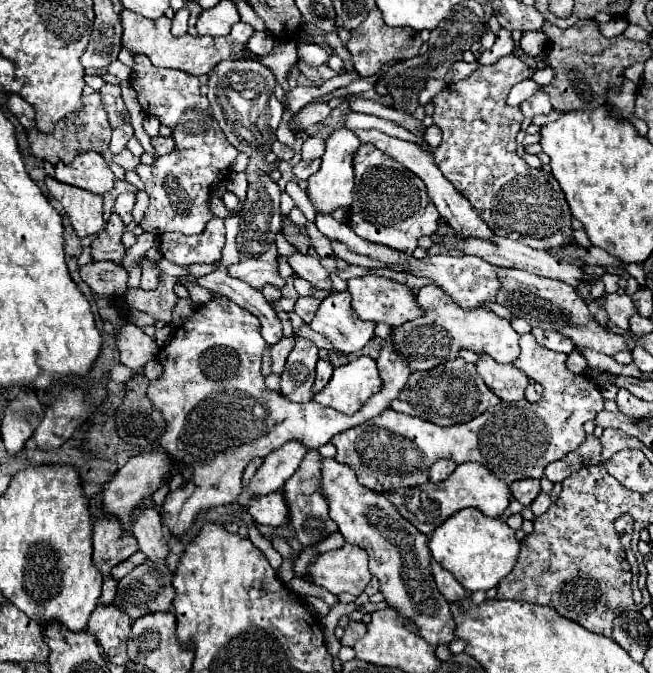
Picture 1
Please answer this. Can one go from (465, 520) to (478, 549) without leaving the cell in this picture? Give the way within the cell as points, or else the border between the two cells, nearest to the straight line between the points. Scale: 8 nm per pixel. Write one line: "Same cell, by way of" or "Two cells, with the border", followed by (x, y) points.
Same cell, by way of (470, 535)

